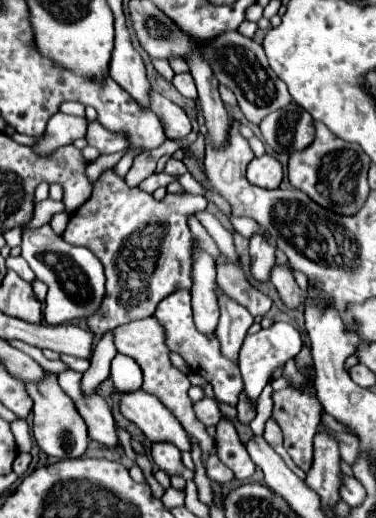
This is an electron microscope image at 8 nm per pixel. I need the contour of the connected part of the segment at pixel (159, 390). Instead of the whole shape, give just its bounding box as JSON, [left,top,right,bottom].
[113,317,215,463]

